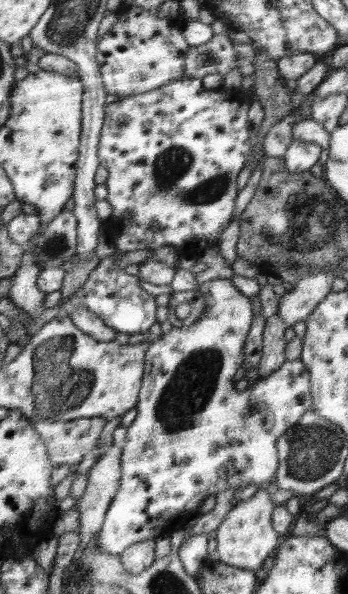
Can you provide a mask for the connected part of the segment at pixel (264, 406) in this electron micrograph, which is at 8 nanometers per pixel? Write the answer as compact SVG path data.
M216 278L199 285L198 289L206 302L206 308L203 310L199 321L187 328L175 329L173 327L169 332L163 333L158 338L150 341L147 352L147 372L144 374L143 384L140 386L139 404L135 406L137 415L133 423L127 427L121 485L106 513L104 526L97 537L98 550L102 550L102 552L120 555L125 549L129 549L133 544L137 544L139 540L155 539L157 536L165 536L169 532L173 532L177 520L183 522L185 514L191 514L191 512L199 510L199 506L201 506L199 502L203 502L211 494L216 495L220 490L231 487L235 492L239 492L251 484L260 485L270 480L275 472L279 473L276 449L277 439L282 434L285 434L289 428L297 424L307 411L312 410L311 372L300 358L285 361L278 368L279 394L237 394L237 389L233 388L233 374L237 372L237 368L241 364L241 356L244 356L244 354L241 354L241 350L244 350L243 344L247 344L247 336L251 332L251 320L253 320L251 302L249 302L247 295L243 296L241 290L229 279Z

